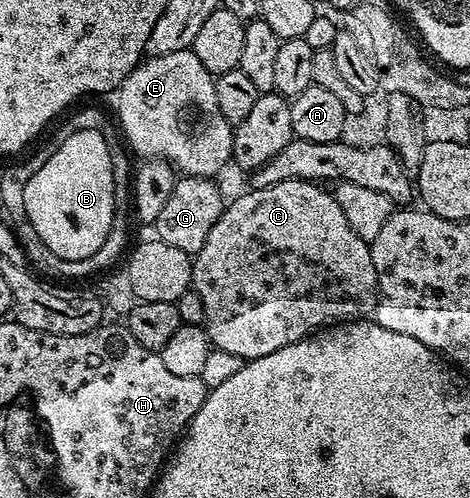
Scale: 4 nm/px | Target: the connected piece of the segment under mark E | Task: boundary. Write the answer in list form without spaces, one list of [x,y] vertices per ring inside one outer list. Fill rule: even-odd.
[[[188,49],[144,58],[129,73],[129,77],[123,79],[123,84],[118,87],[115,97],[119,127],[123,130],[128,145],[137,154],[143,155],[139,157],[162,159],[183,175],[204,177],[218,176],[218,171],[226,163],[232,162],[231,150],[235,136],[233,125],[217,105],[215,76],[209,73],[209,69],[205,69],[205,65],[201,65],[201,61],[197,61],[194,51]]]

